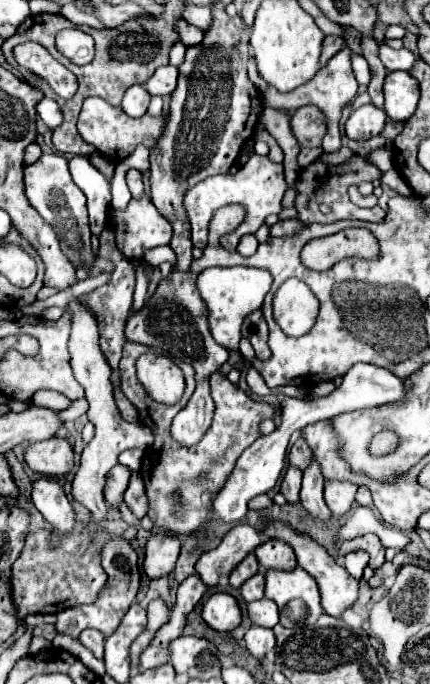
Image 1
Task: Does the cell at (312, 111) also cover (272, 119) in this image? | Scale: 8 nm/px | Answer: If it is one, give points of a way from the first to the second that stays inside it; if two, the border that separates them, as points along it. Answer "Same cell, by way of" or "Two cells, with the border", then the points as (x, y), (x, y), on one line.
Two cells, with the border (290, 117), (290, 126), (293, 135), (295, 136), (295, 139), (299, 142), (301, 148), (300, 155), (298, 156), (298, 164), (301, 166), (301, 169)

